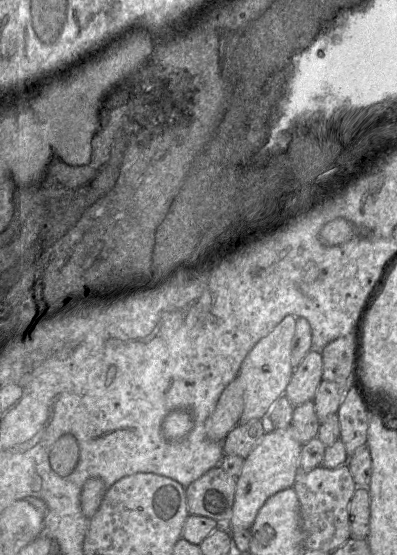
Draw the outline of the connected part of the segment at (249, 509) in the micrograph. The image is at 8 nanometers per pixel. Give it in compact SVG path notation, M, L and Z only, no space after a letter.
M291 425L289 428L268 429L261 441L244 459L242 471L236 481L236 491L231 517L227 523L220 524L220 526L225 526L229 532L232 532L232 530L250 530L258 511L266 500L281 490L293 487L296 477L299 474L301 448L302 444L295 439Z

